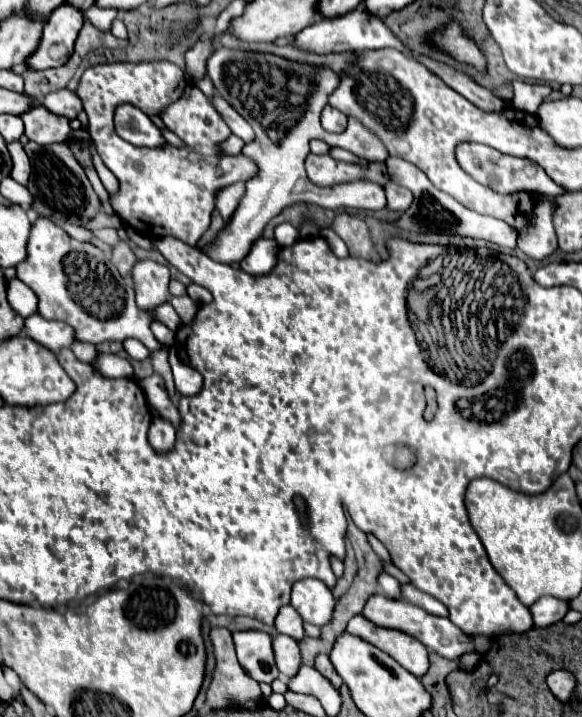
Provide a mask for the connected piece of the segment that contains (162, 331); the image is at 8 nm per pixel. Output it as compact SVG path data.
M153 321L150 325L151 331L156 335L156 339L164 346L174 343L174 333L159 321Z

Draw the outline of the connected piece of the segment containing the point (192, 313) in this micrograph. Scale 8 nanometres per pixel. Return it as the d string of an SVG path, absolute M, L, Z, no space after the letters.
M172 297L172 307L176 309L176 313L180 315L180 321L184 325L192 323L196 319L196 311L198 311L198 305L190 299L190 297Z

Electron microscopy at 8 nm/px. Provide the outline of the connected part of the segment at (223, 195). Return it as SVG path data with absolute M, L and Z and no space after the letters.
M238 181L226 189L220 191L220 195L216 195L216 209L220 211L220 215L224 217L224 221L230 219L230 215L234 213L234 209L238 207L240 199L244 195L244 183Z

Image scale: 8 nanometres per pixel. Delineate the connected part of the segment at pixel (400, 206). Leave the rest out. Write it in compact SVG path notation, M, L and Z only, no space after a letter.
M390 181L384 189L386 189L386 201L388 201L386 207L390 211L404 211L404 209L410 207L412 193L406 187L400 187L400 185L396 185L396 183Z

